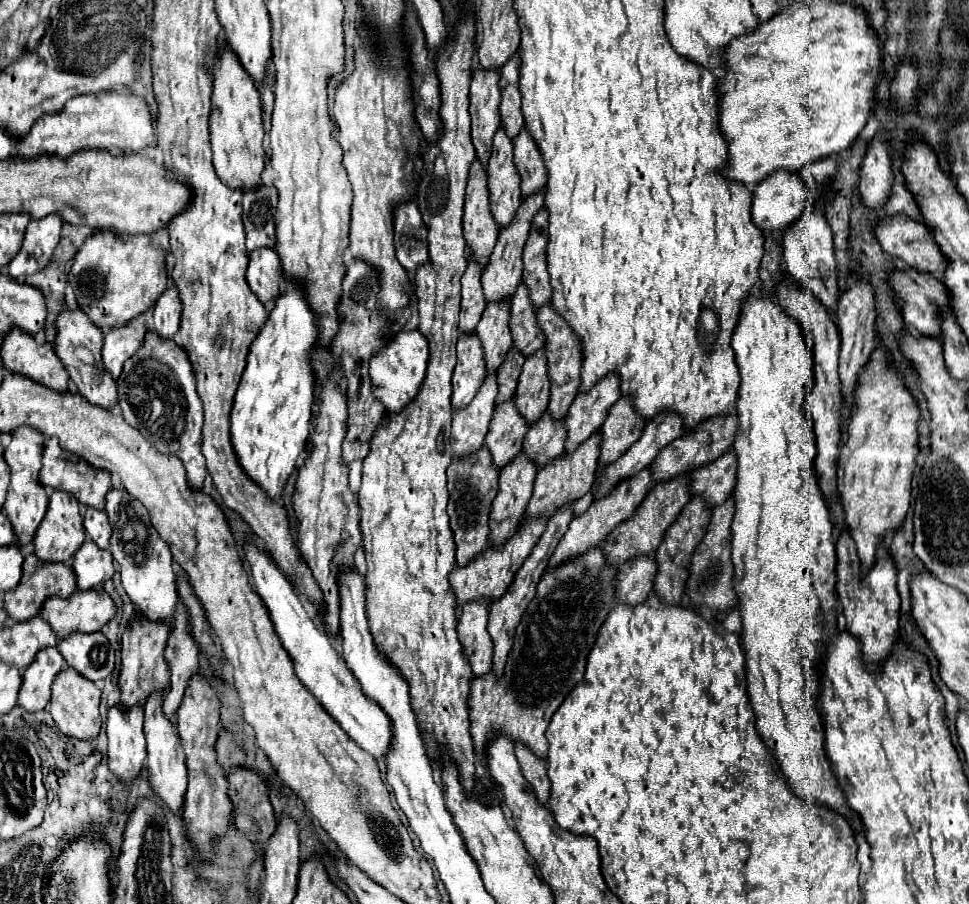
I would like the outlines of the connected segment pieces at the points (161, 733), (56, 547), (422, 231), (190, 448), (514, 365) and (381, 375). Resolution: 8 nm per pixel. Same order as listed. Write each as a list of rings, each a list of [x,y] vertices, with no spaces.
[[[165,690],[153,692],[145,702],[145,738],[147,738],[147,770],[149,780],[157,796],[165,802],[167,808],[177,812],[183,804],[183,796],[187,790],[187,766],[185,766],[185,750],[181,746],[181,738],[177,734],[177,724],[163,714],[163,698]]]
[[[53,490],[49,496],[47,514],[41,526],[37,528],[37,534],[33,536],[35,556],[41,558],[43,562],[65,562],[67,564],[83,542],[85,542],[85,526],[83,526],[77,498],[65,490]]]
[[[401,204],[395,210],[395,252],[405,270],[415,272],[429,260],[427,226],[417,204]]]
[[[173,284],[171,288],[165,288],[165,292],[159,296],[153,316],[155,316],[153,330],[159,336],[153,330],[147,332],[141,348],[125,362],[123,372],[117,380],[119,406],[123,412],[123,418],[133,428],[137,428],[141,436],[153,442],[157,450],[165,454],[175,454],[183,460],[189,484],[199,490],[207,476],[207,466],[201,452],[203,402],[195,390],[195,378],[193,378],[187,352],[179,344],[175,344],[175,340],[167,340],[175,336],[181,320],[181,300]]]
[[[515,346],[507,352],[503,364],[499,366],[497,370],[497,382],[499,382],[499,394],[497,394],[497,402],[505,402],[509,398],[513,398],[515,394],[515,388],[517,388],[517,382],[519,382],[519,374],[521,374],[521,368],[523,368],[523,354],[521,350],[515,350]]]
[[[401,330],[387,348],[379,350],[371,358],[369,374],[371,374],[375,398],[381,400],[389,412],[403,410],[417,396],[425,380],[427,362],[429,362],[429,342],[425,340],[425,336],[419,330],[411,330],[411,332]]]

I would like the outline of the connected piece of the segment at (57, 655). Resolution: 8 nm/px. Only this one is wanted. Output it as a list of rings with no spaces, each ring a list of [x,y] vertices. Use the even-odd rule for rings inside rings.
[[[49,646],[37,654],[37,658],[27,666],[23,674],[23,684],[19,690],[19,706],[27,712],[43,710],[51,698],[51,684],[59,670],[63,670],[65,658],[55,646]]]

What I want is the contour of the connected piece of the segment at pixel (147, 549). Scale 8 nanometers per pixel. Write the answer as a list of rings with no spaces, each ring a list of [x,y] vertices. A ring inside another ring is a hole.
[[[111,488],[107,494],[105,512],[113,528],[109,552],[119,564],[121,582],[133,604],[149,618],[173,624],[175,604],[177,604],[177,578],[173,570],[173,556],[157,530],[149,522],[149,512],[137,498],[133,498],[123,488]]]

